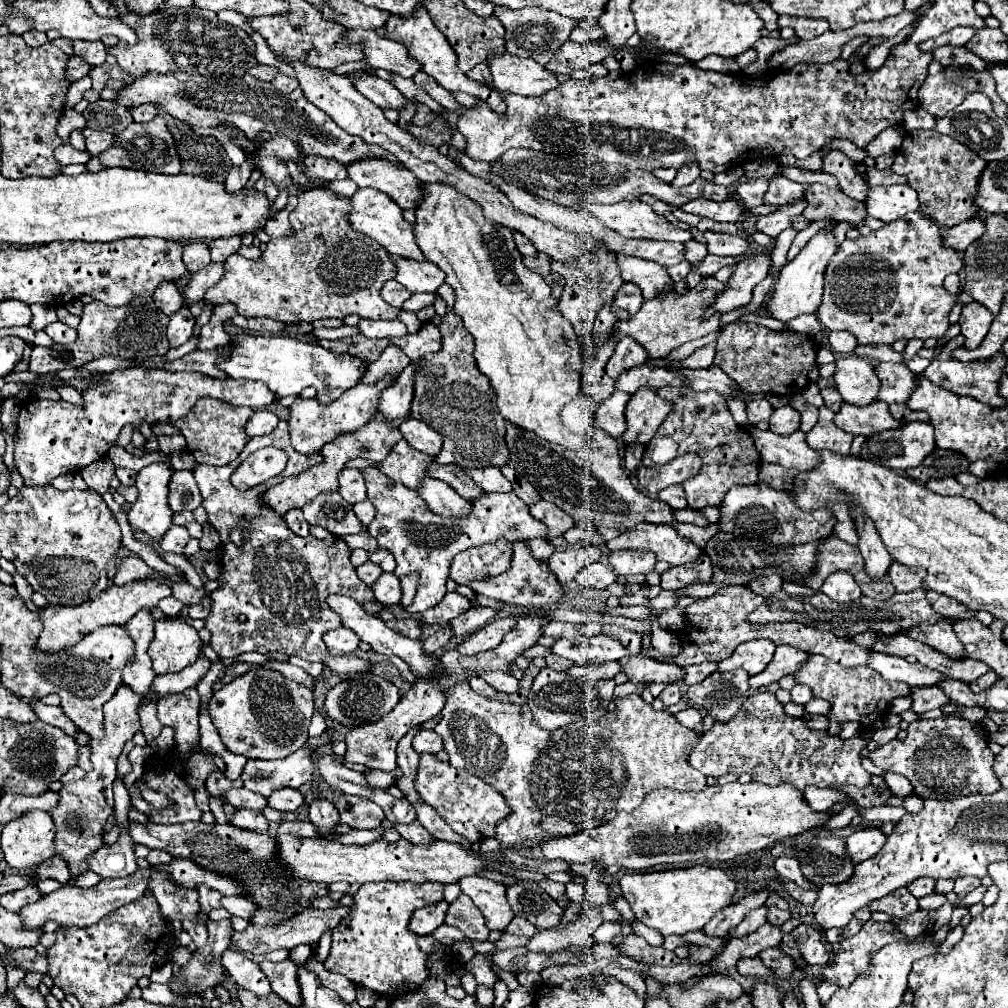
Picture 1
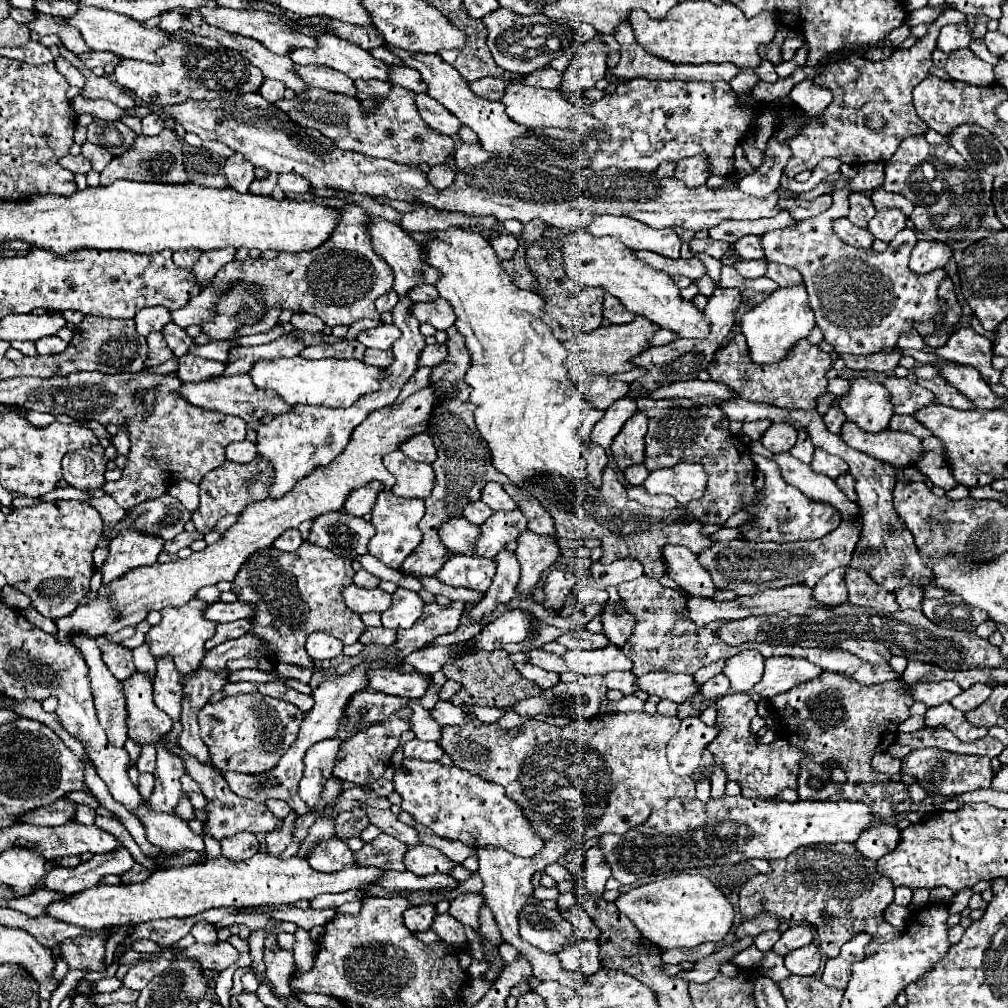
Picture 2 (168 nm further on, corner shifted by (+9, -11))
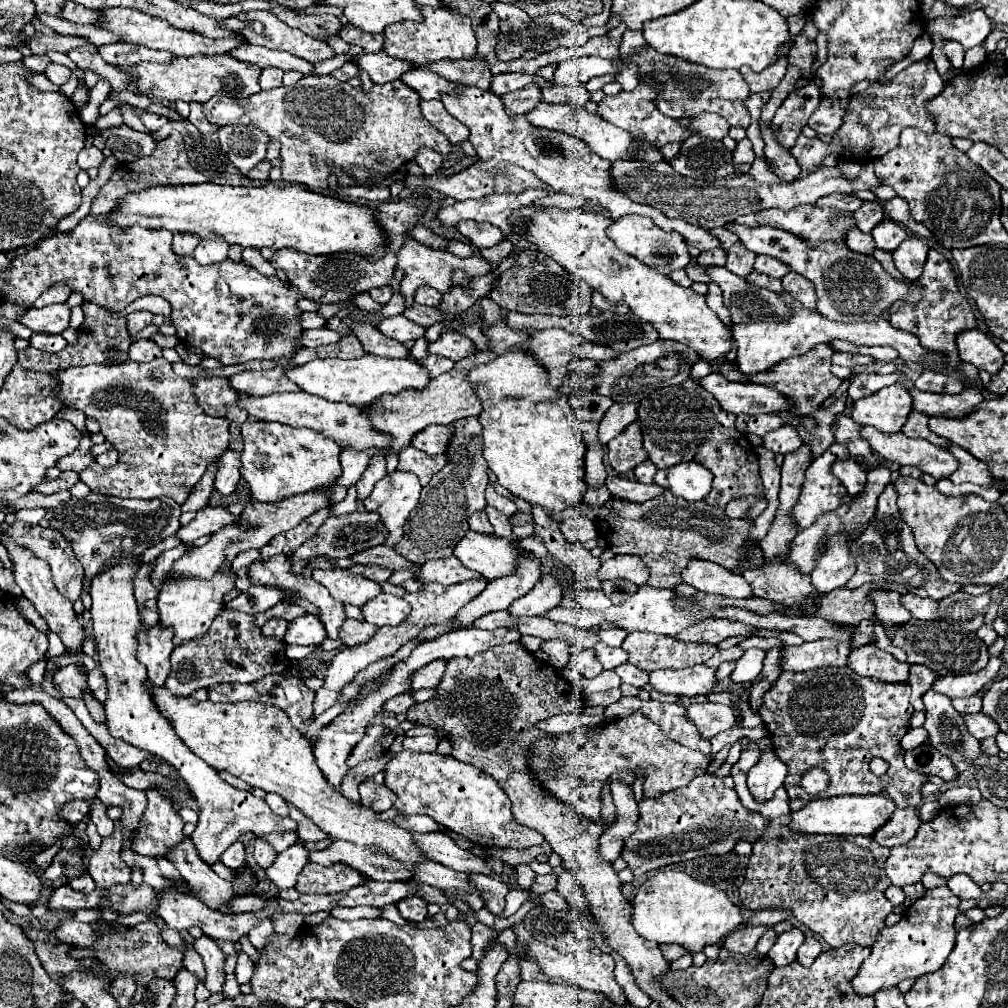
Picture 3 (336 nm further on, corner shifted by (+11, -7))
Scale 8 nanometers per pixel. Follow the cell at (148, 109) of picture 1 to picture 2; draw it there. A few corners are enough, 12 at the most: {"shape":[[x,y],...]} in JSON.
{"shape":[[158,114],[142,118],[146,136],[156,136],[164,130],[164,120]]}

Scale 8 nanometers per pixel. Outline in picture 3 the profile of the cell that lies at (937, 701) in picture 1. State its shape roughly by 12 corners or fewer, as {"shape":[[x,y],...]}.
{"shape":[[962,714],[976,740],[996,736],[1000,728],[984,714]]}

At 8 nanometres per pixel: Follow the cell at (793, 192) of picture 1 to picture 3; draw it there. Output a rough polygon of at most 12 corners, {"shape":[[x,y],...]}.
{"shape":[[828,194],[816,202],[820,208],[854,212],[860,198],[850,194]]}

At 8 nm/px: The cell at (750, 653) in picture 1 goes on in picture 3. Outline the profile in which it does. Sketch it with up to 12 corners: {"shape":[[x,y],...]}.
{"shape":[[746,650],[730,678],[738,684],[760,676],[766,652]]}

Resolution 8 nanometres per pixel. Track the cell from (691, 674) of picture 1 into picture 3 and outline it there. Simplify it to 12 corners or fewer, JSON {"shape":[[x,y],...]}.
{"shape":[[738,646],[716,652],[706,664],[718,668],[742,656]]}

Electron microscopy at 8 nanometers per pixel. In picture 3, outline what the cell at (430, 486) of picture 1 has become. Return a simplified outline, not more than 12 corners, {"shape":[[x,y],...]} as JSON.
{"shape":[[468,530],[454,556],[488,580],[510,574],[522,550]]}

